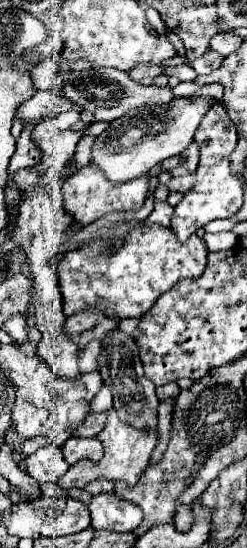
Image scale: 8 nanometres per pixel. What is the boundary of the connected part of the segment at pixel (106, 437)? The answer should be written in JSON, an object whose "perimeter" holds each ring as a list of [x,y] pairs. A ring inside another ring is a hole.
{"perimeter":[[[113,407],[105,413],[107,413],[107,423],[105,423],[103,431],[97,435],[97,439],[105,447],[105,455],[97,463],[79,461],[77,465],[69,467],[67,473],[59,479],[59,485],[63,489],[69,489],[69,487],[83,489],[93,479],[111,479],[111,481],[113,479],[123,479],[123,481],[135,485],[139,481],[139,477],[143,475],[143,471],[147,469],[147,465],[151,461],[151,453],[153,453],[153,449],[157,445],[157,439],[159,439],[159,431],[157,429],[137,429],[137,427],[121,421]]]}

